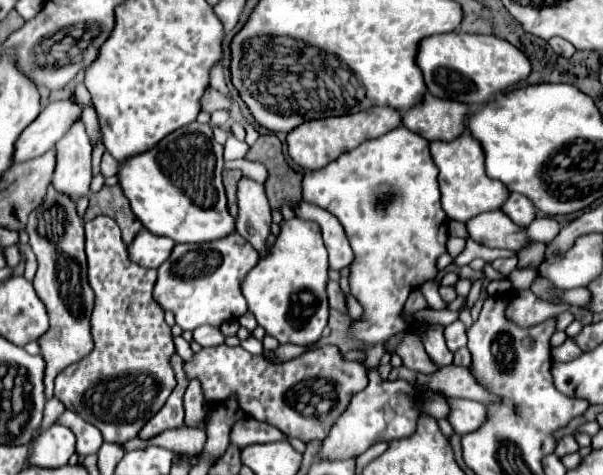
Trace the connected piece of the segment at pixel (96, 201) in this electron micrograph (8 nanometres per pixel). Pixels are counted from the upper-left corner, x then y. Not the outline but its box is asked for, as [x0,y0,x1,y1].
[84,184,142,244]

